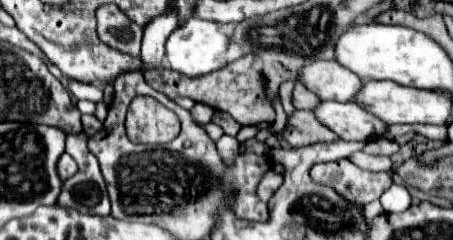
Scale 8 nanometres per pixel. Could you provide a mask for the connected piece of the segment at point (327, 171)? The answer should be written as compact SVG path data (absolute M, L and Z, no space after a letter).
M348 159L318 163L312 167L310 175L316 183L330 185L340 195L344 195L344 199L360 205L380 199L380 195L392 185L390 173L372 173L356 167Z

